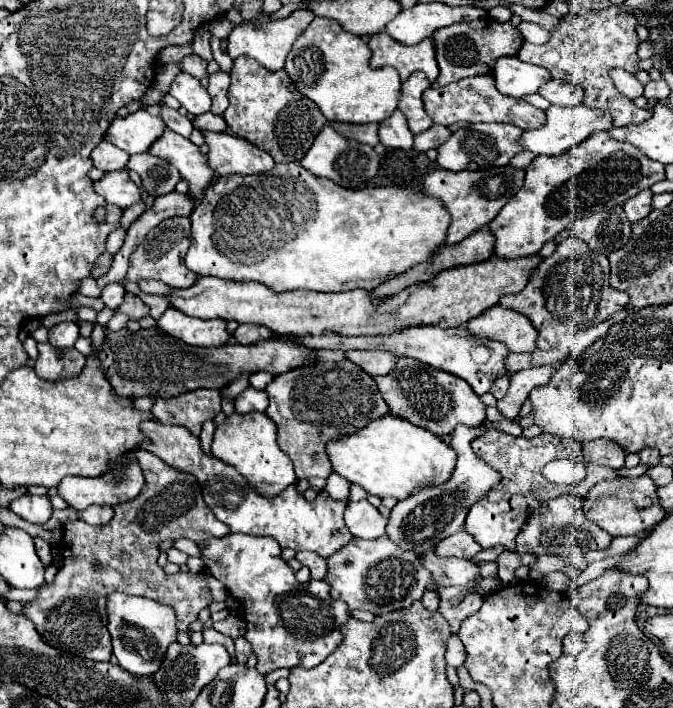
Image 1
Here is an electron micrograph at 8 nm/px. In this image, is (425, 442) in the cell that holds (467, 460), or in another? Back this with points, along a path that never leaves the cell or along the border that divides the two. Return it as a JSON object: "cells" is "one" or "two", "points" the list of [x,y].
{"cells":"two","points":[[399,501],[406,500],[412,494],[428,486],[439,486],[450,480],[457,464],[457,454],[450,445]]}

